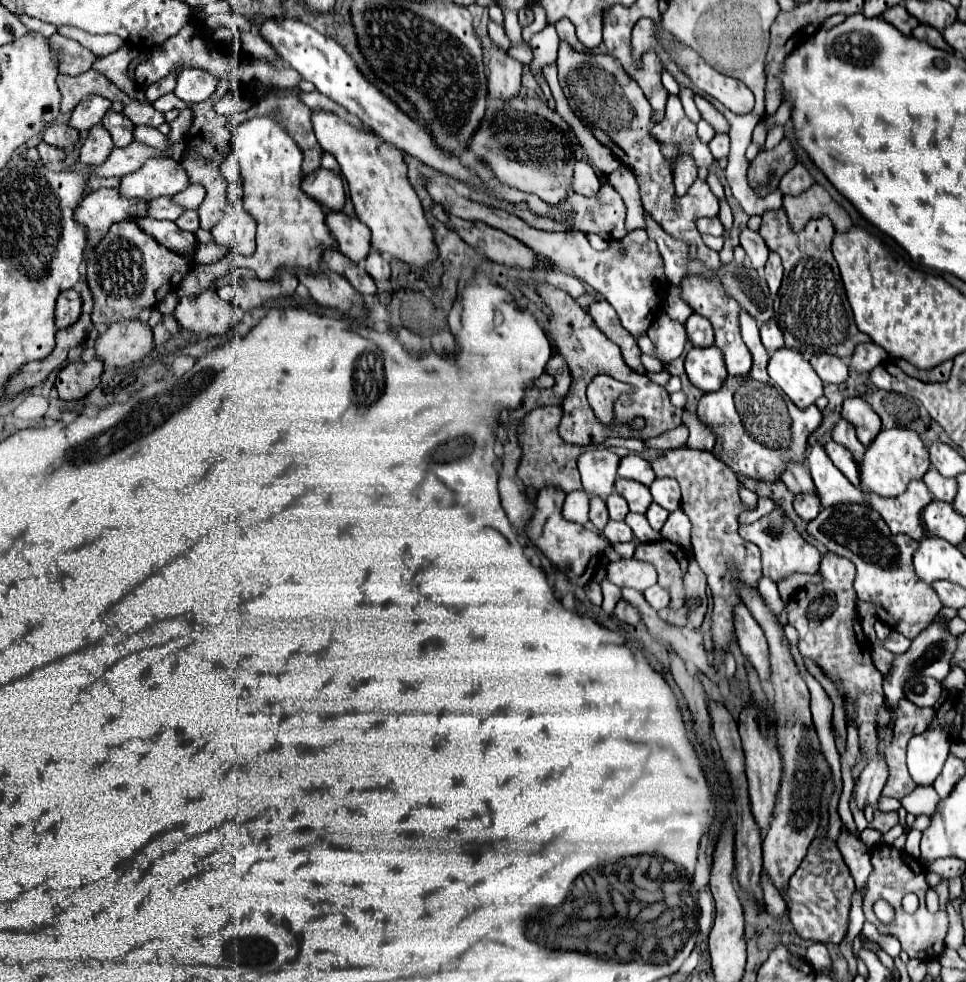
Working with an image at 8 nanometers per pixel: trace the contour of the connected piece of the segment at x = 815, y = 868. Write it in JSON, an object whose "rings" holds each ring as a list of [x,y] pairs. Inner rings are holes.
{"rings":[[[816,837],[810,849],[784,887],[784,901],[788,907],[788,917],[802,939],[818,943],[840,943],[848,927],[850,897],[854,889],[854,879],[832,839]]]}

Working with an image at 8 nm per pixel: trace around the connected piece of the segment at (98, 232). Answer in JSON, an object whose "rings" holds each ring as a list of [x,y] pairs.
{"rings":[[[98,189],[88,193],[74,213],[74,219],[86,227],[86,251],[90,253],[102,241],[110,225],[124,221],[128,217],[144,217],[146,207],[148,205],[144,201],[124,199],[116,195],[116,189]]]}

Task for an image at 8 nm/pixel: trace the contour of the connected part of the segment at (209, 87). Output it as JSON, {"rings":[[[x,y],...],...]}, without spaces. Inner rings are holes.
{"rings":[[[184,69],[178,75],[178,85],[174,93],[188,105],[206,101],[216,91],[218,79],[204,69]]]}

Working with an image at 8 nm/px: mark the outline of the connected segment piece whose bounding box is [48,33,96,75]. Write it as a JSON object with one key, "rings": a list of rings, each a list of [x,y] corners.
{"rings":[[[52,35],[48,39],[52,49],[58,53],[58,71],[66,75],[80,75],[88,69],[92,69],[92,63],[96,57],[88,53],[88,49],[82,49],[82,45],[76,45],[76,41],[66,39],[62,35]]]}

